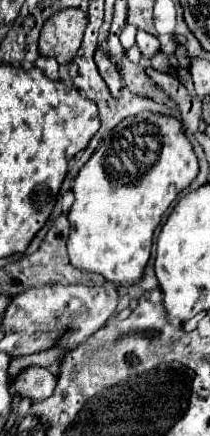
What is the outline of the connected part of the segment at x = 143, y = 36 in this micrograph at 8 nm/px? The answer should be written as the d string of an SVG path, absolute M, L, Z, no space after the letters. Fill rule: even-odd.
M143 30L137 32L137 46L145 60L151 60L159 52L159 40L153 34L147 34Z

